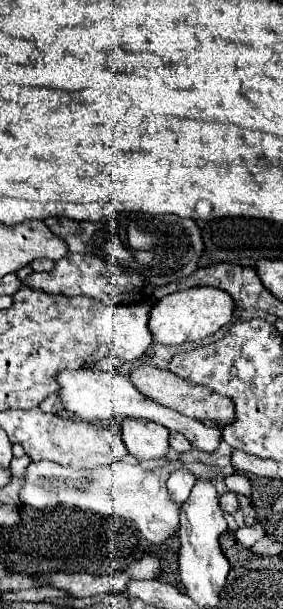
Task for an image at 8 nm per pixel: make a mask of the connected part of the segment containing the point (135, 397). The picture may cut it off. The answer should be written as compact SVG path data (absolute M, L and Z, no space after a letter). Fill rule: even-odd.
M78 369L78 371L62 371L62 375L58 375L58 383L62 383L60 387L60 397L64 401L64 407L82 421L88 423L100 423L104 419L124 419L124 417L138 417L138 419L148 419L154 423L164 425L170 431L178 431L182 433L192 447L196 447L198 451L204 453L214 453L220 445L222 433L218 427L208 427L198 419L186 417L170 407L164 407L160 403L154 403L152 399L148 399L146 395L142 395L132 381L116 371L100 371L100 369Z

